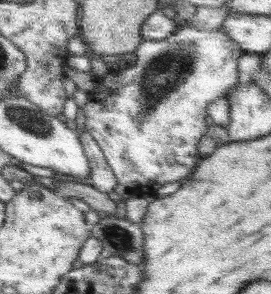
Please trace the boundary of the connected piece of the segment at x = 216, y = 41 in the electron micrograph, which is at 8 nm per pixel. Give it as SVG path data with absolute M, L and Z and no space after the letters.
M191 25L187 27L179 27L174 31L173 35L169 35L167 39L159 40L143 40L134 52L137 57L137 62L133 66L119 65L111 67L110 72L104 78L98 78L97 88L89 93L90 100L85 105L85 129L93 136L93 139L99 144L103 155L109 164L109 168L113 171L117 182L123 185L136 194L155 195L156 191L166 183L182 182L195 170L196 165L200 162L201 157L198 154L199 140L206 134L208 130L205 119L208 117L206 110L209 104L223 98L223 95L228 95L228 92L237 84L239 78L239 71L237 69L237 62L239 58L244 55L235 43L231 43L231 39L225 35L225 32L219 28L215 31L205 31L204 29L197 29Z

